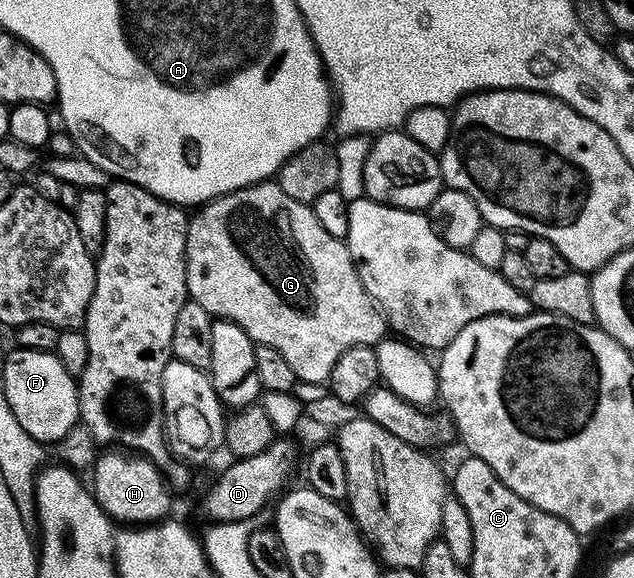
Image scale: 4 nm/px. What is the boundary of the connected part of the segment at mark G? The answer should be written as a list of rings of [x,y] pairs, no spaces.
[[[274,181],[251,183],[237,191],[231,191],[225,195],[217,195],[209,199],[199,208],[197,215],[193,214],[188,221],[188,240],[186,241],[186,277],[188,278],[188,293],[191,302],[202,305],[206,313],[210,313],[216,319],[229,319],[231,323],[237,323],[252,338],[253,343],[270,345],[270,349],[278,349],[282,358],[294,369],[297,380],[302,383],[327,384],[332,377],[334,365],[338,365],[338,357],[346,353],[351,347],[372,347],[385,338],[386,320],[375,301],[366,293],[362,281],[356,272],[354,261],[350,257],[350,249],[347,242],[338,237],[330,237],[322,225],[318,225],[318,217],[314,217],[311,206],[302,201],[294,201],[294,197],[282,193],[282,189]]]

